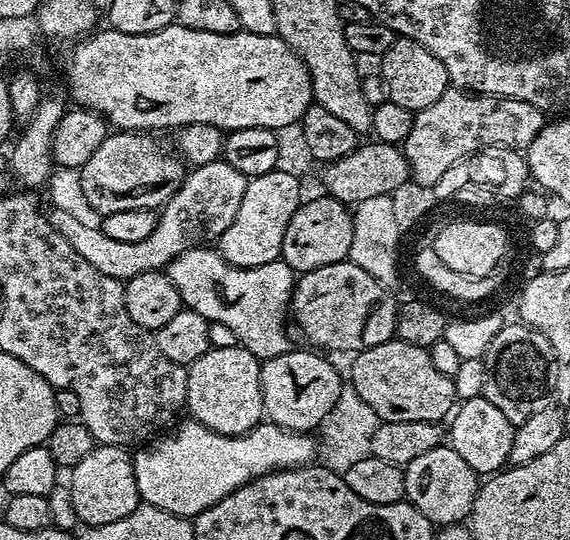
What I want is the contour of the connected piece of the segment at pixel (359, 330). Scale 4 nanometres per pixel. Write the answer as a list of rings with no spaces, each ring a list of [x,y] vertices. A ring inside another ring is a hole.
[[[349,260],[307,270],[294,283],[293,325],[294,322],[298,325],[311,347],[322,352],[357,352],[367,346],[384,344],[395,337],[400,309],[399,303],[394,303],[393,296],[386,290],[389,289],[383,283]]]

